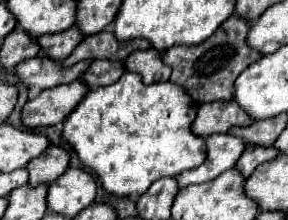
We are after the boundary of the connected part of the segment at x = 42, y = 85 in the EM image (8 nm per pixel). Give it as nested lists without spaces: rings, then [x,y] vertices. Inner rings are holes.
[[[32,57],[22,61],[16,67],[16,77],[20,79],[22,85],[26,87],[38,87],[38,89],[50,89],[56,85],[64,85],[64,83],[72,83],[76,81],[86,69],[88,69],[90,61],[80,61],[72,67],[62,67],[56,61],[44,59],[44,57]]]

